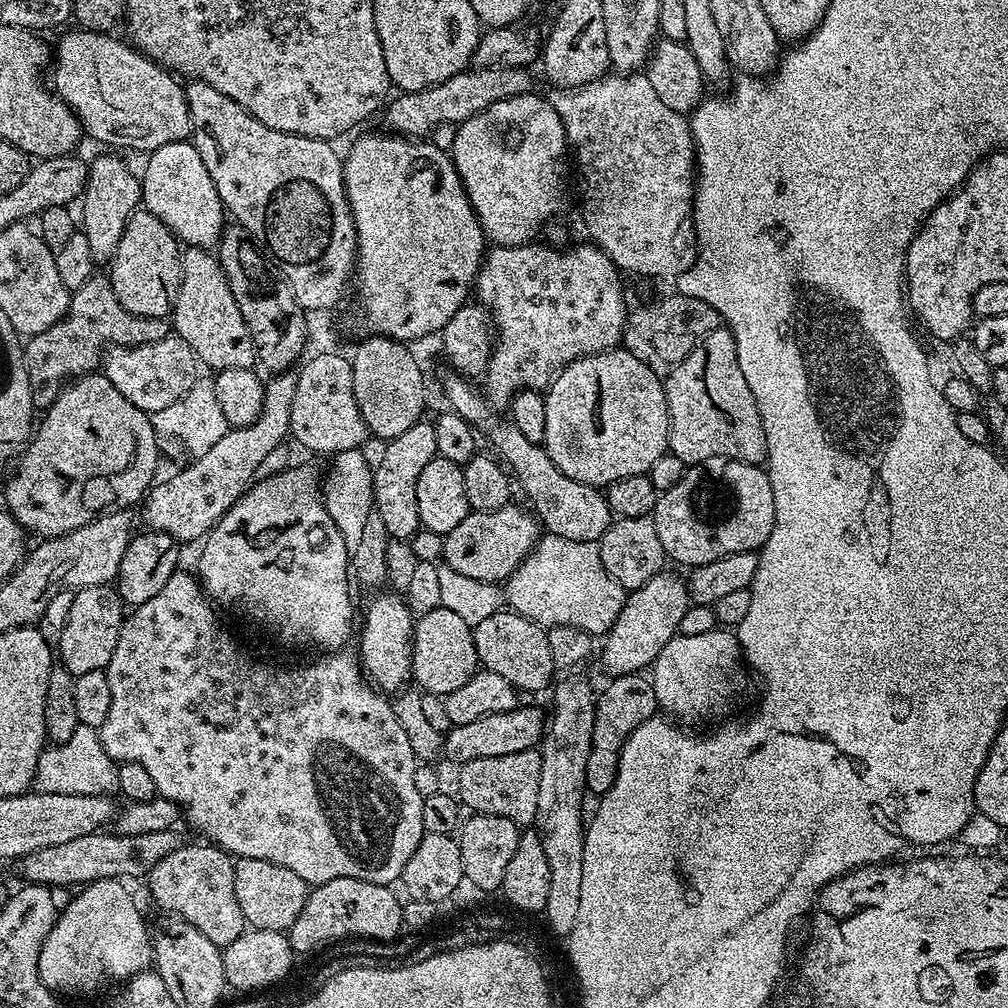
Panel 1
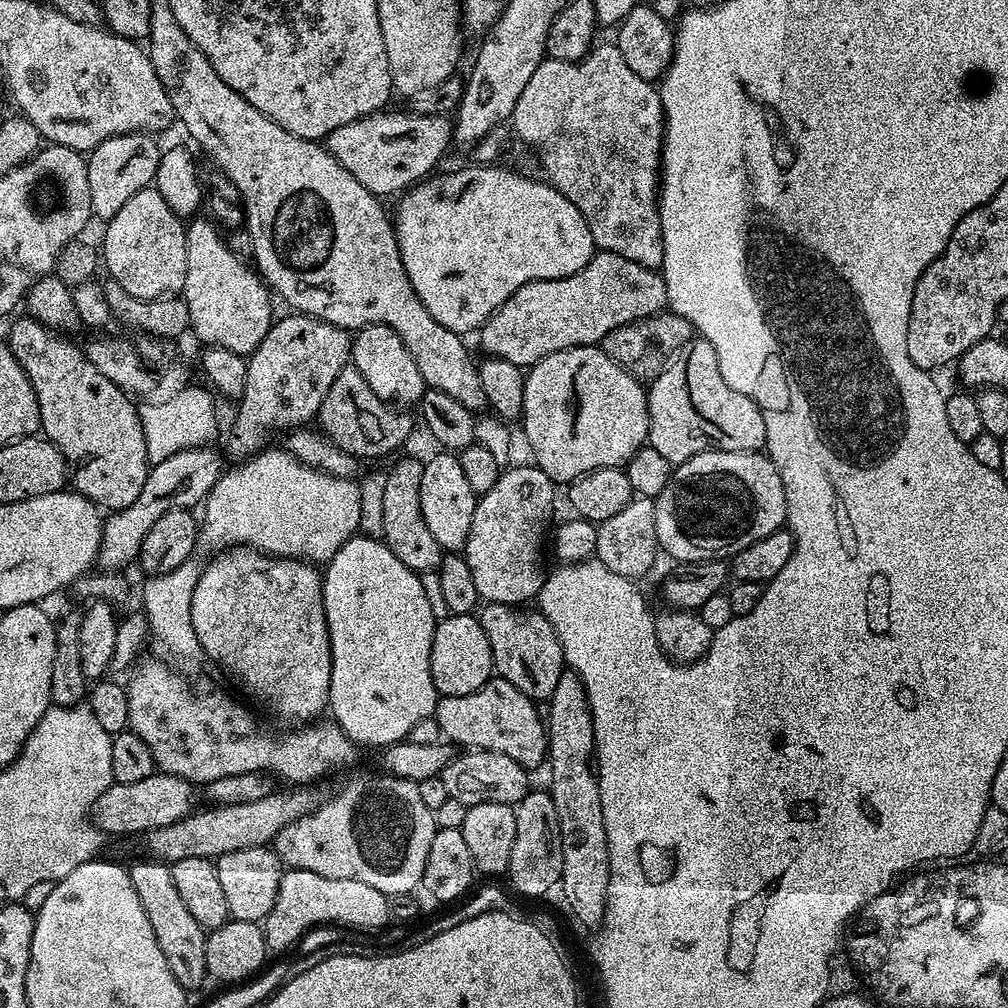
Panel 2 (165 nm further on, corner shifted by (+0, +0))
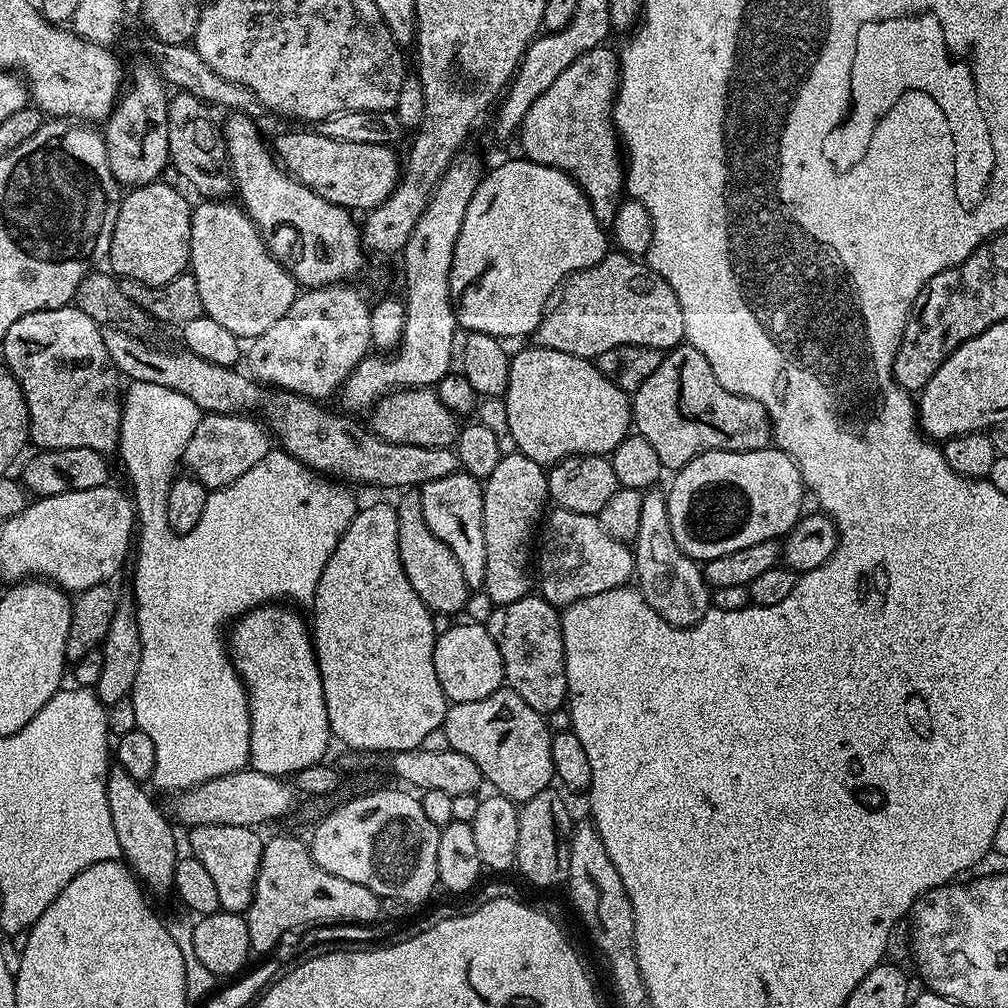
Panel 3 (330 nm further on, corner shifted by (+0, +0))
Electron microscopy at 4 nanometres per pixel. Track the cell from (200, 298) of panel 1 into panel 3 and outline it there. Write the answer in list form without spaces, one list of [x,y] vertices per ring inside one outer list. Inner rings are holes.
[[[208,200],[205,204],[199,205],[197,203],[193,207],[192,225],[190,226],[190,271],[194,282],[198,282],[198,294],[202,298],[204,315],[214,318],[214,322],[218,322],[218,326],[223,326],[225,330],[230,330],[230,334],[239,336],[241,341],[244,342],[251,342],[257,336],[266,334],[266,330],[270,330],[270,326],[274,326],[274,322],[278,322],[278,318],[282,318],[282,314],[286,314],[286,310],[290,310],[290,306],[294,306],[298,295],[298,285],[292,273],[288,271],[285,265],[279,264],[270,255],[267,246],[264,245],[264,239],[260,237],[260,231],[256,229],[256,223],[248,217],[248,213],[236,202],[227,204],[224,200]]]

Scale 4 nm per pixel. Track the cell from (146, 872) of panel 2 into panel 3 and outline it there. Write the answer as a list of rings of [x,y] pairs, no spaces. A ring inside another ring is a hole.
[[[119,766],[109,767],[106,802],[110,802],[110,818],[114,818],[114,834],[118,834],[123,859],[149,893],[157,892],[164,896],[174,889],[174,870],[178,859],[176,832],[172,829],[173,821],[164,817],[163,810],[144,788],[147,787],[141,781],[130,778],[126,770]]]

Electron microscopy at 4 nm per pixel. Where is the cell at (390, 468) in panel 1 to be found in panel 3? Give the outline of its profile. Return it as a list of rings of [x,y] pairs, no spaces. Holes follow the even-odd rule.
[[[404,494],[400,504],[395,505],[398,514],[398,554],[404,567],[406,578],[410,578],[410,586],[414,586],[414,594],[422,598],[426,607],[433,613],[456,614],[465,607],[470,595],[466,578],[462,578],[462,566],[458,566],[458,558],[454,558],[450,546],[438,538],[426,526],[426,514],[422,514],[422,502],[419,495]]]

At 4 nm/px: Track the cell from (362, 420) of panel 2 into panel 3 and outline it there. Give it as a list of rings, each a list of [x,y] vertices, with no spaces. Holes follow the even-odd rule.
[[[431,387],[405,388],[389,392],[383,400],[377,400],[371,409],[372,424],[370,428],[375,435],[386,442],[402,446],[442,446],[455,445],[456,437],[462,427],[452,409],[447,408]]]

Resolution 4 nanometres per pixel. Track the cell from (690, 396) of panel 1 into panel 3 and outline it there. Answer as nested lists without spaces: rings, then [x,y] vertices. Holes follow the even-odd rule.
[[[681,342],[665,355],[658,370],[651,374],[631,393],[632,422],[635,431],[658,453],[658,462],[666,470],[679,470],[698,458],[703,452],[749,452],[762,450],[773,443],[772,422],[768,419],[768,411],[754,398],[746,398],[726,390],[718,378],[714,378],[714,370],[710,362],[697,348],[687,342]]]

